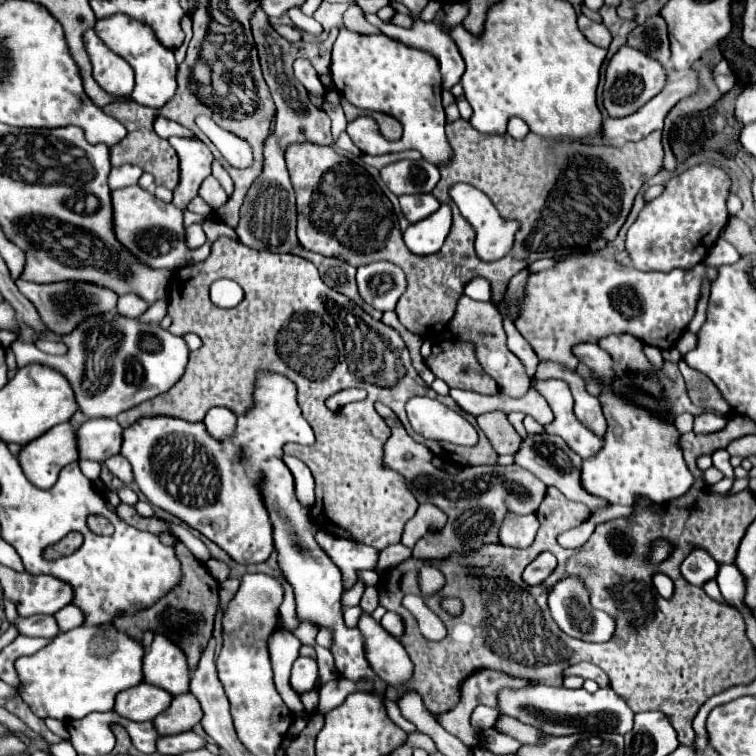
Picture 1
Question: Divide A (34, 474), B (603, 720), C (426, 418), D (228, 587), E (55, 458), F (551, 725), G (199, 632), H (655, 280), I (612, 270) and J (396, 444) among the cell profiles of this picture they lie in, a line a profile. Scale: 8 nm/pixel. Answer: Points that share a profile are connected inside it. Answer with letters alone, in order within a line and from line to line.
A E
B F
C
D
G
H I
J

